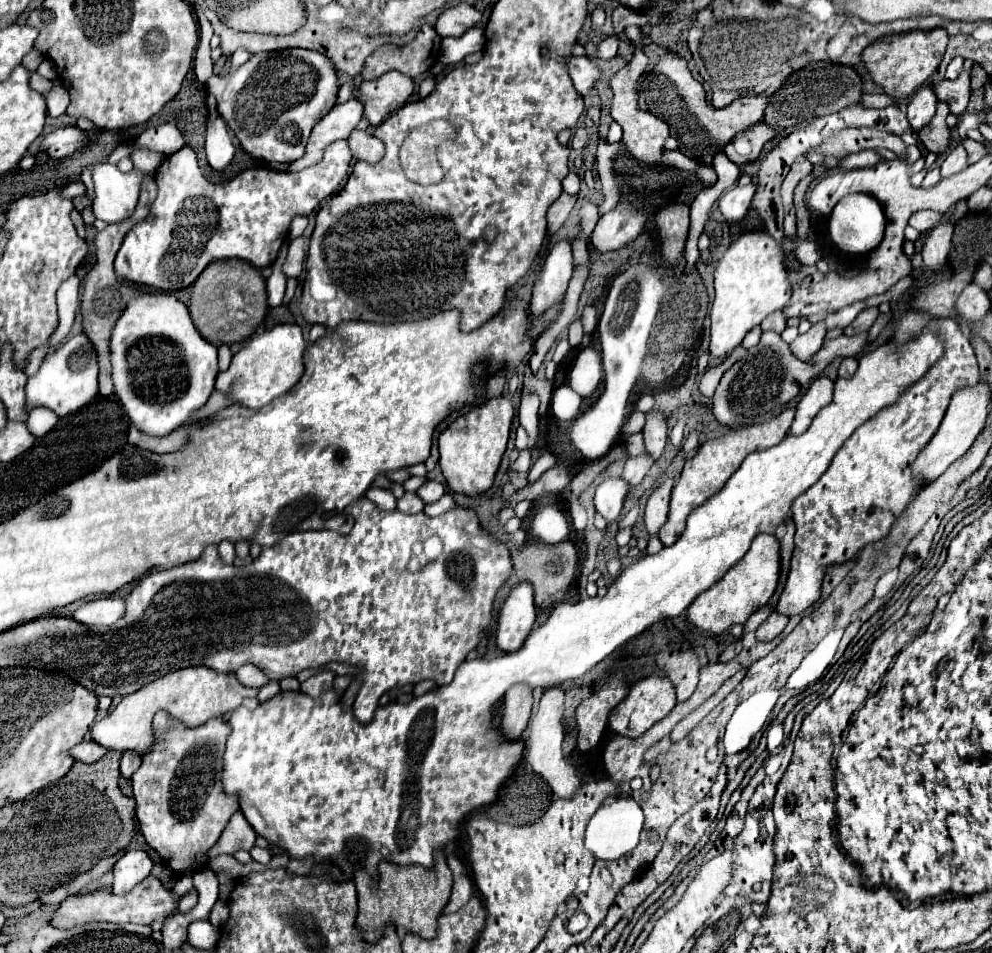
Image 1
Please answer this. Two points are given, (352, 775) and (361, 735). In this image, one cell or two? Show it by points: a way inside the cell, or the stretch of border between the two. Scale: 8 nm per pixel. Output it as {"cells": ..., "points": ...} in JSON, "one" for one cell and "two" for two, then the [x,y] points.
{"cells":"one","points":[[358,750]]}

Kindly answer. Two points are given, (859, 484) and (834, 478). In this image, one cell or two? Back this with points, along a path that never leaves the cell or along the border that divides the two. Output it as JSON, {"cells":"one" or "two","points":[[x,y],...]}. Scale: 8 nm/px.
{"cells":"one","points":[[840,469]]}

